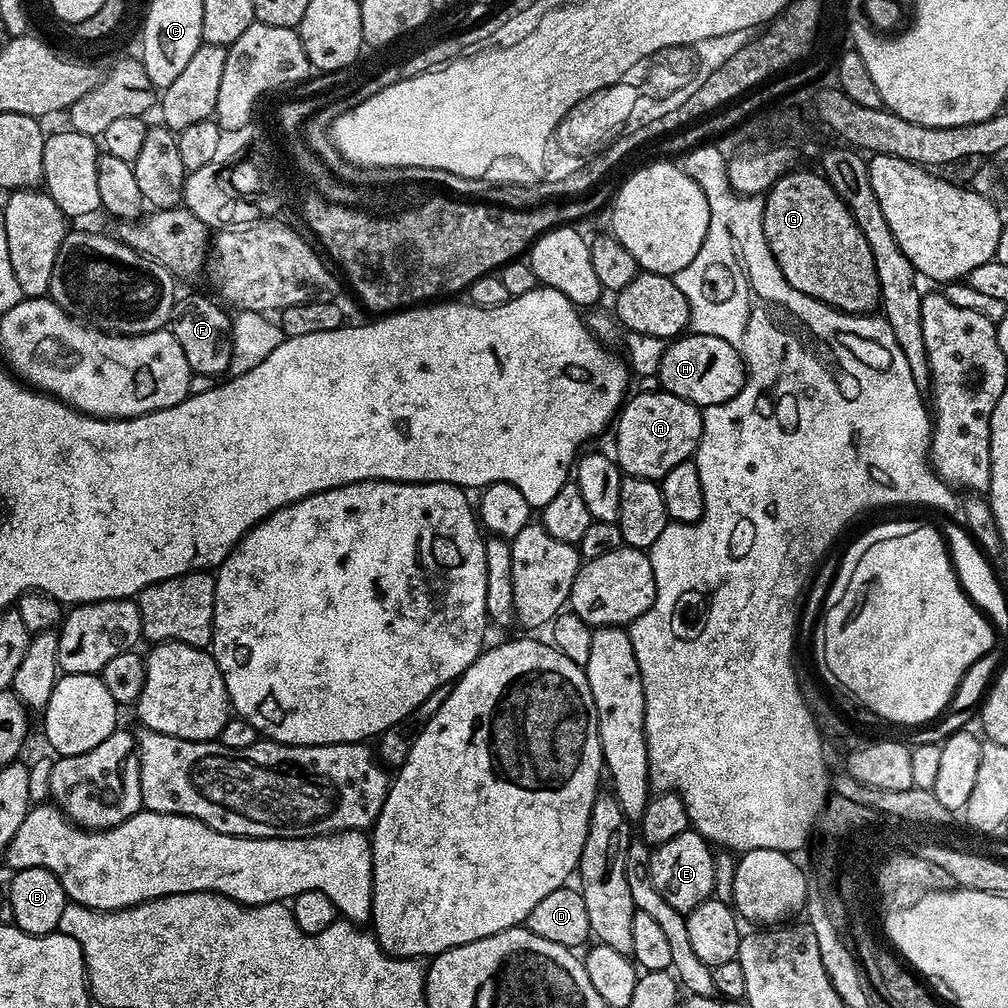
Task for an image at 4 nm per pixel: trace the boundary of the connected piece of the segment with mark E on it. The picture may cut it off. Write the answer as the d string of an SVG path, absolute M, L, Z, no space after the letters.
M689 830L670 838L670 842L655 845L651 849L650 874L658 893L674 908L687 914L702 901L709 899L715 890L715 858L709 841L699 831Z

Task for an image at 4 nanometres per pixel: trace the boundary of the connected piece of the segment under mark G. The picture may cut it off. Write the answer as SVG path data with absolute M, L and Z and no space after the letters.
M819 171L788 172L764 196L764 233L766 242L790 286L802 290L815 300L821 300L839 312L849 312L855 316L867 316L877 311L880 302L880 283L874 270L874 254L862 238L862 230L854 222L850 210L838 198L830 182Z

